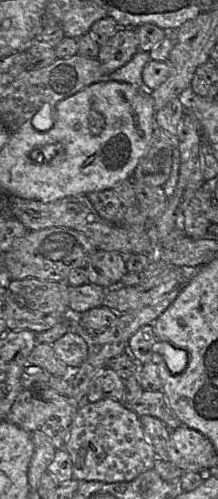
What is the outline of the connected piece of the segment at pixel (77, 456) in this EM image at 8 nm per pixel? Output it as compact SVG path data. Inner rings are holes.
M112 398L84 401L73 418L64 449L72 460L73 479L80 482L129 482L154 468L156 454L142 427L140 416Z

